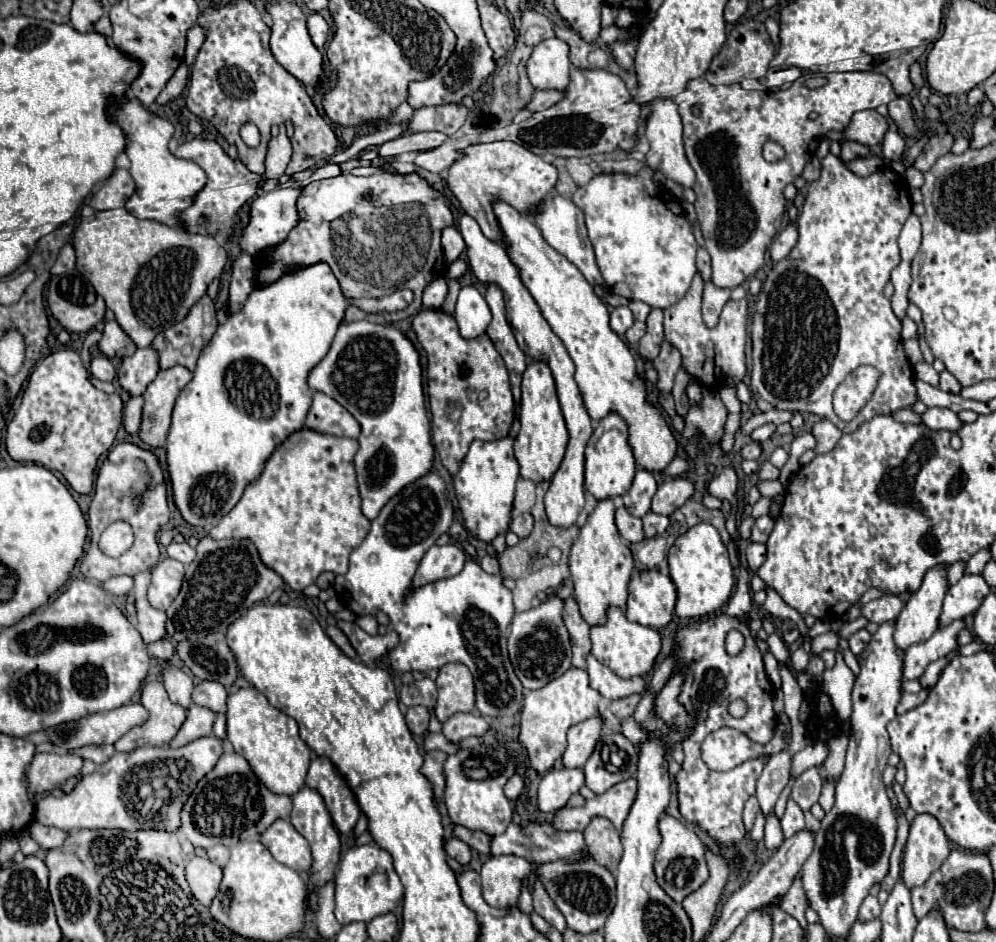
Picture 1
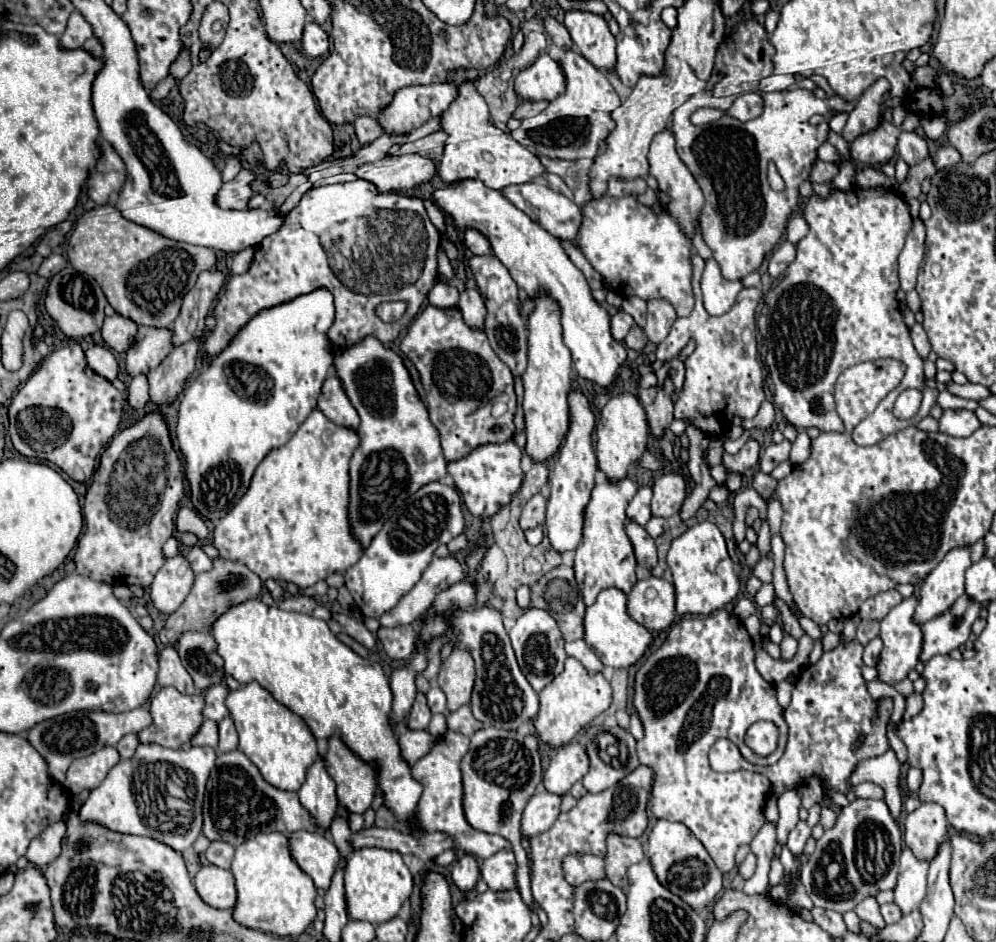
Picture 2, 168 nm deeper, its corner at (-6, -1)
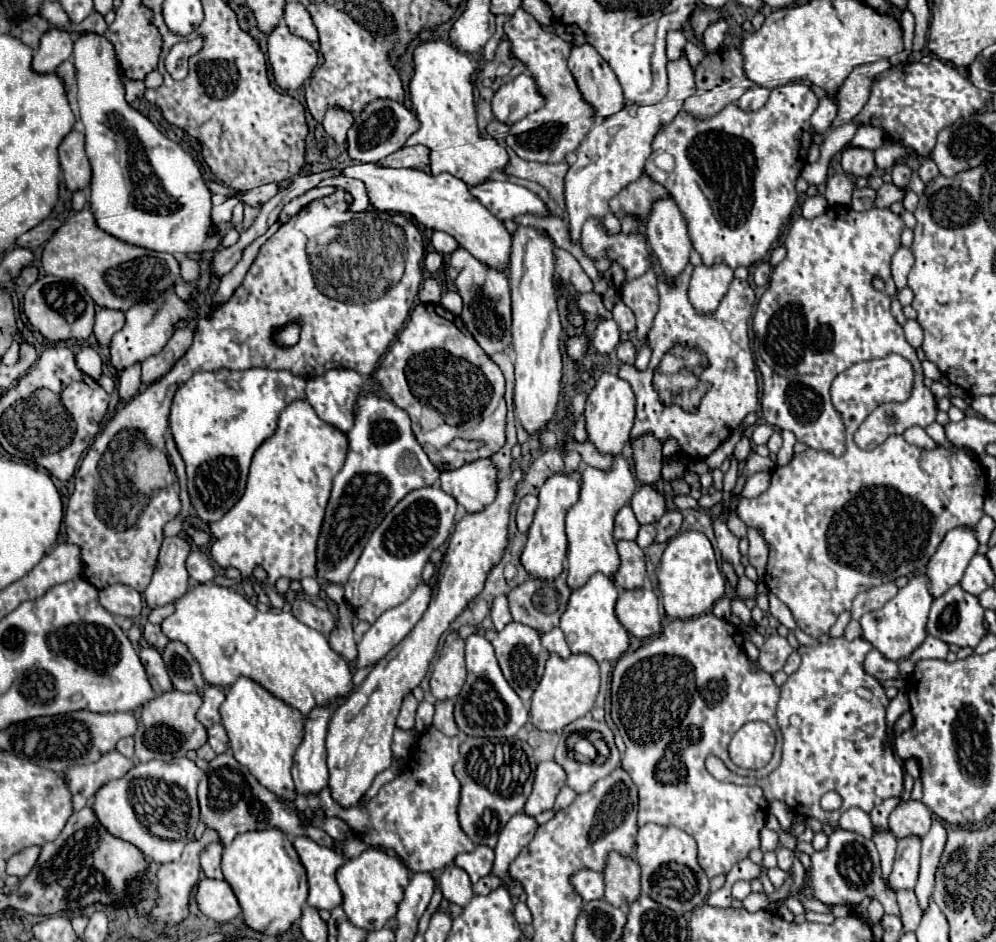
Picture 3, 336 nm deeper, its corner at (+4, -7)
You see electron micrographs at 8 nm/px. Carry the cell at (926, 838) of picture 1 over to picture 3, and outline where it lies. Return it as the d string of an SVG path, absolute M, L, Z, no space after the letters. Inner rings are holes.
M900 799L900 803L890 813L890 831L898 839L908 835L924 837L930 825L932 825L932 813L922 801Z

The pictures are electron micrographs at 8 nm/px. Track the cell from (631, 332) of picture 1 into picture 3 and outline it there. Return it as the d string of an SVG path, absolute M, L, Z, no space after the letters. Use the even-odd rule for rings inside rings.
M632 341L620 343L620 345L616 347L616 355L618 355L618 359L620 359L622 363L634 363L634 359L636 359L636 347L634 347L634 343L632 343Z

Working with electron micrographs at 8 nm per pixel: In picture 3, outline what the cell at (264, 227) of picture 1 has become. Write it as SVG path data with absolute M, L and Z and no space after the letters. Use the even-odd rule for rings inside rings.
M84 33L74 41L74 67L78 81L78 105L80 119L86 131L86 155L92 167L90 181L90 207L96 223L108 235L160 253L202 253L214 251L220 237L212 233L214 225L210 221L212 209L211 192L204 185L202 173L194 159L166 135L162 135L144 115L134 111L124 99L124 85L120 77L120 67L116 55L112 55L112 43L104 35Z

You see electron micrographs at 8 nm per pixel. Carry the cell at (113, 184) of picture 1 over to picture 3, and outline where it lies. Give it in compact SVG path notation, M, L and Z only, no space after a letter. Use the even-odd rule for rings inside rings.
M72 129L58 147L60 153L60 167L70 191L84 189L90 185L92 169L88 157L84 153L84 133L80 129Z

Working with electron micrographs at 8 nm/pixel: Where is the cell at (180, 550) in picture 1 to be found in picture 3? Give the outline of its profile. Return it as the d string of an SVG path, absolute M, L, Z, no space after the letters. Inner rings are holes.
M194 549L190 553L186 567L188 567L190 577L194 581L198 581L198 583L210 583L216 577L216 569L210 563L210 557L204 551L200 551L200 549Z

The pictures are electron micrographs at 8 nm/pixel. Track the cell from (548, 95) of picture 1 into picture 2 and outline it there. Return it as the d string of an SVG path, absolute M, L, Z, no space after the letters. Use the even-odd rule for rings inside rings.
M522 101L514 113L516 119L526 119L526 117L534 117L540 111L544 111L548 107L548 101Z

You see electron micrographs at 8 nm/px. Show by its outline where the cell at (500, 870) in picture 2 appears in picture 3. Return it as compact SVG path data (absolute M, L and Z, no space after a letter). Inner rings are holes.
M476 845L472 853L460 853L454 863L464 869L472 883L476 883L480 877L490 875L492 871L492 849L484 845Z

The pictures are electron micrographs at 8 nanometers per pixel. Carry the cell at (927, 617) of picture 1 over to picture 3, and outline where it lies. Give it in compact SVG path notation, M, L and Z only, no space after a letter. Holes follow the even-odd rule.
M956 527L944 535L938 551L930 557L926 565L926 573L930 577L928 587L934 597L944 595L944 591L962 581L970 559L978 551L978 545L980 543L976 539L974 527Z

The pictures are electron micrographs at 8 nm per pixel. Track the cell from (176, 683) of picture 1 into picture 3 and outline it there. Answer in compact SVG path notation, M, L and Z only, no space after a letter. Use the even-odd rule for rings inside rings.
M142 647L142 651L138 653L146 673L148 673L148 679L150 679L150 685L156 693L164 693L164 691L170 691L172 689L172 681L168 679L168 673L166 673L166 667L164 667L164 661L160 657L160 653L154 649L154 647Z

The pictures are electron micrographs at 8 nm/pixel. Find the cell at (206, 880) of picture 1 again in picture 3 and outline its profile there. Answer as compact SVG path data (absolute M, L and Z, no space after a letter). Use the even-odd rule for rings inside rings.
M202 879L196 887L196 901L200 911L216 923L228 923L242 913L242 907L226 881Z

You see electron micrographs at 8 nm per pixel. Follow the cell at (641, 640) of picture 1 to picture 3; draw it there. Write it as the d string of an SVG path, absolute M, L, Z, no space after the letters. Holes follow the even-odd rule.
M594 573L586 585L574 589L568 599L568 607L560 617L560 629L566 635L572 653L588 653L598 663L600 661L616 661L630 645L628 631L620 625L614 615L618 589L610 577L604 573Z

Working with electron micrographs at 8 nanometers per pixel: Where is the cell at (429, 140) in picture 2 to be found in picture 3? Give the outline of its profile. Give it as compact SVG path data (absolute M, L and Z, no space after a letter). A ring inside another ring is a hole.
M414 145L414 147L402 147L400 151L388 155L380 161L382 167L414 167L414 169L426 169L430 165L428 159L428 147Z

